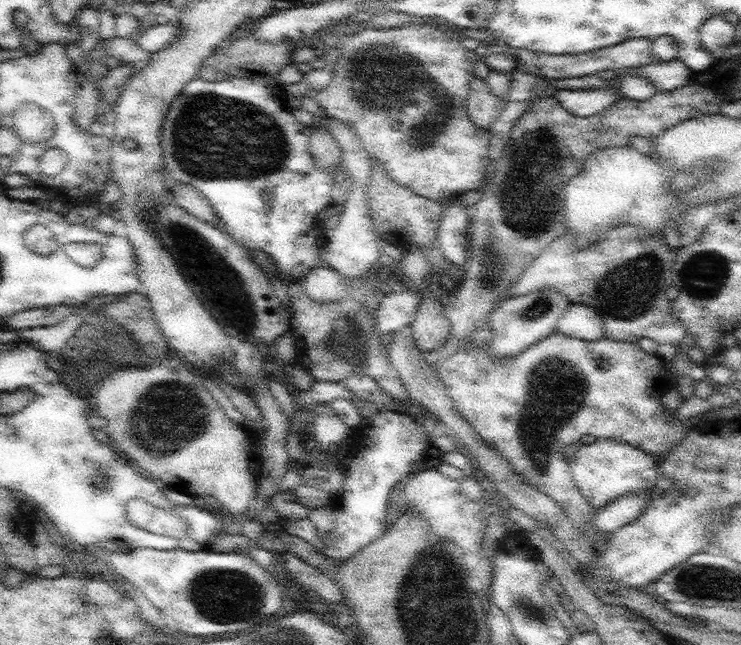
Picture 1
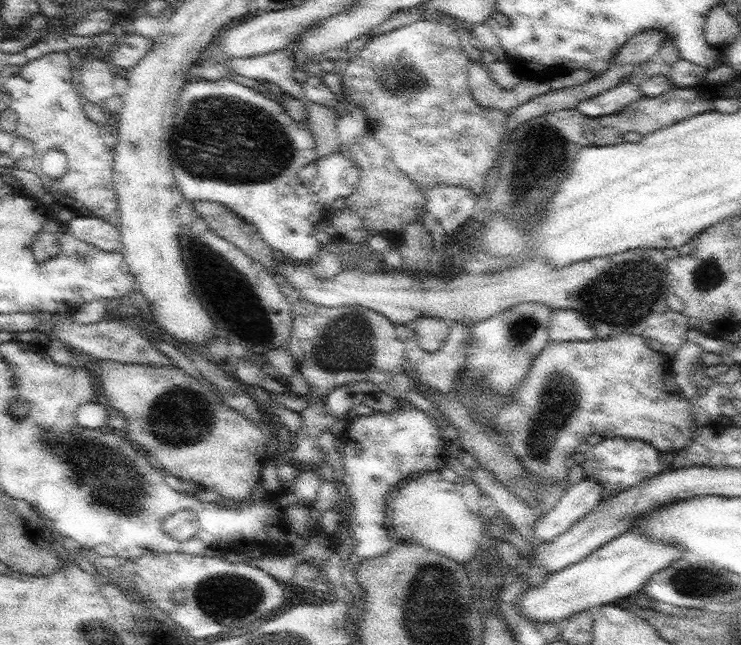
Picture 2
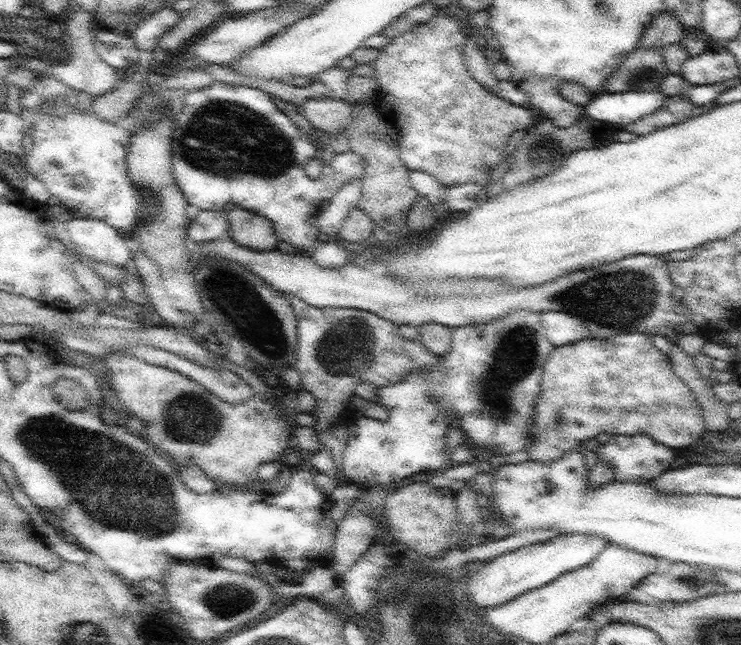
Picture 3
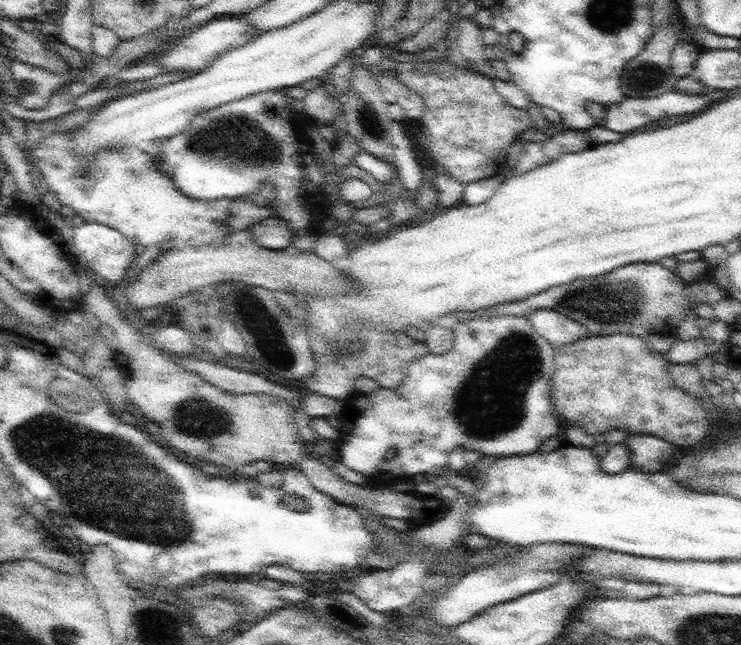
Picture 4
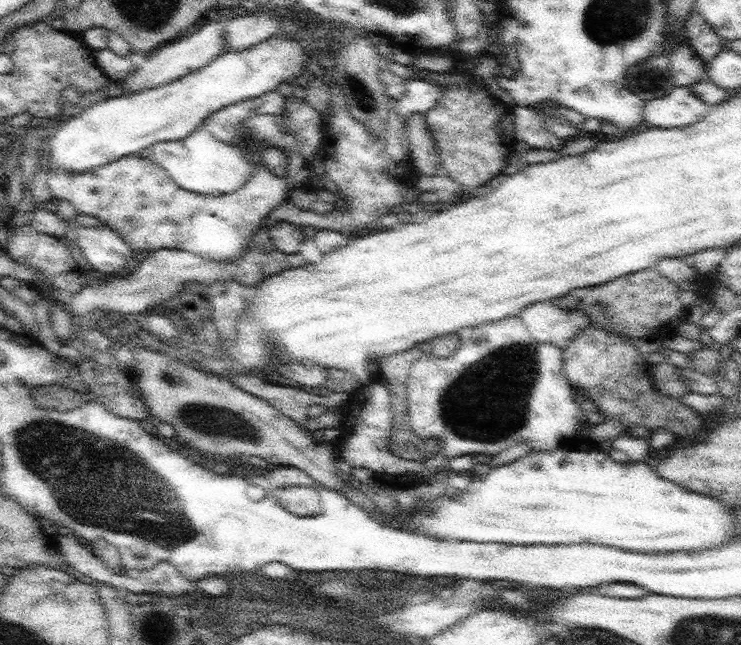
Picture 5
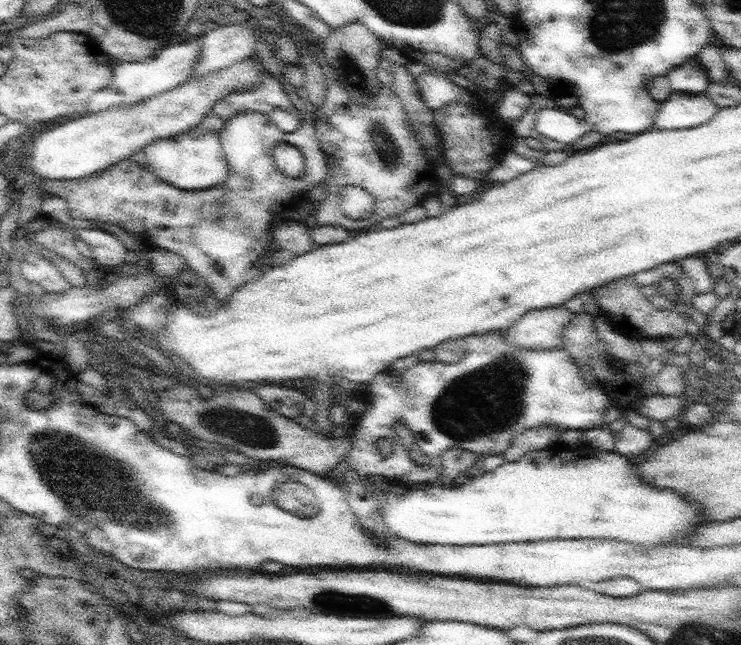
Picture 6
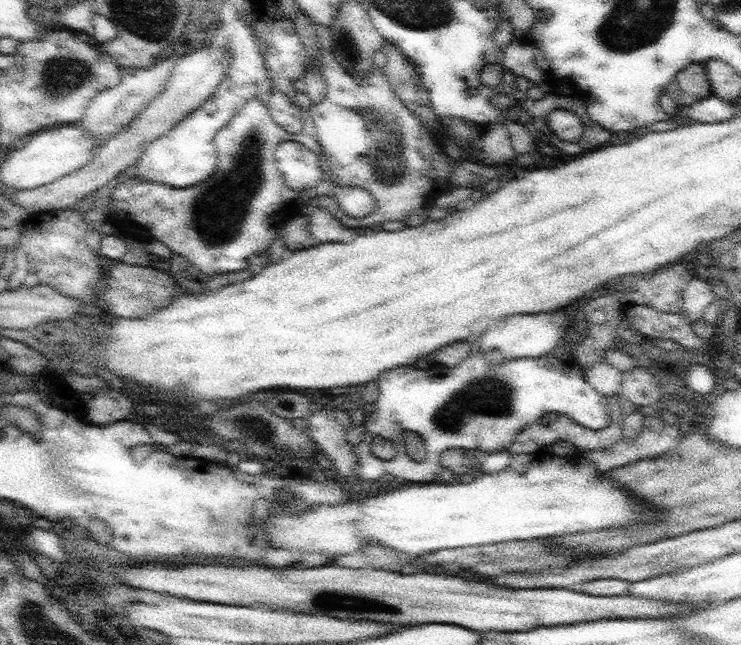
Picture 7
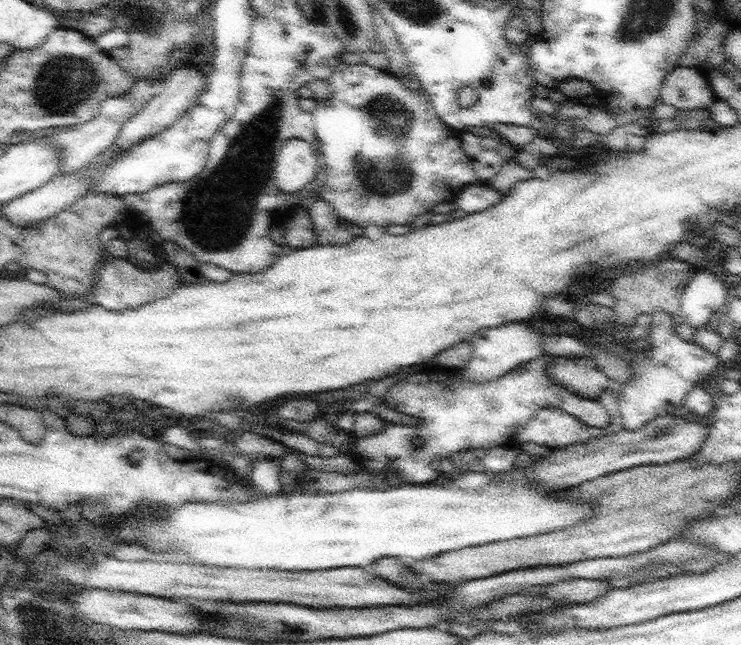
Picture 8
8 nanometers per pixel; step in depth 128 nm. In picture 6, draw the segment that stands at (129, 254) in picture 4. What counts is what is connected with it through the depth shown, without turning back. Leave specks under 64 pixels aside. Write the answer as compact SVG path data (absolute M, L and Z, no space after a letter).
M77 229L78 238L84 240L91 249L92 259L98 266L120 266L129 251L124 242L104 229Z

